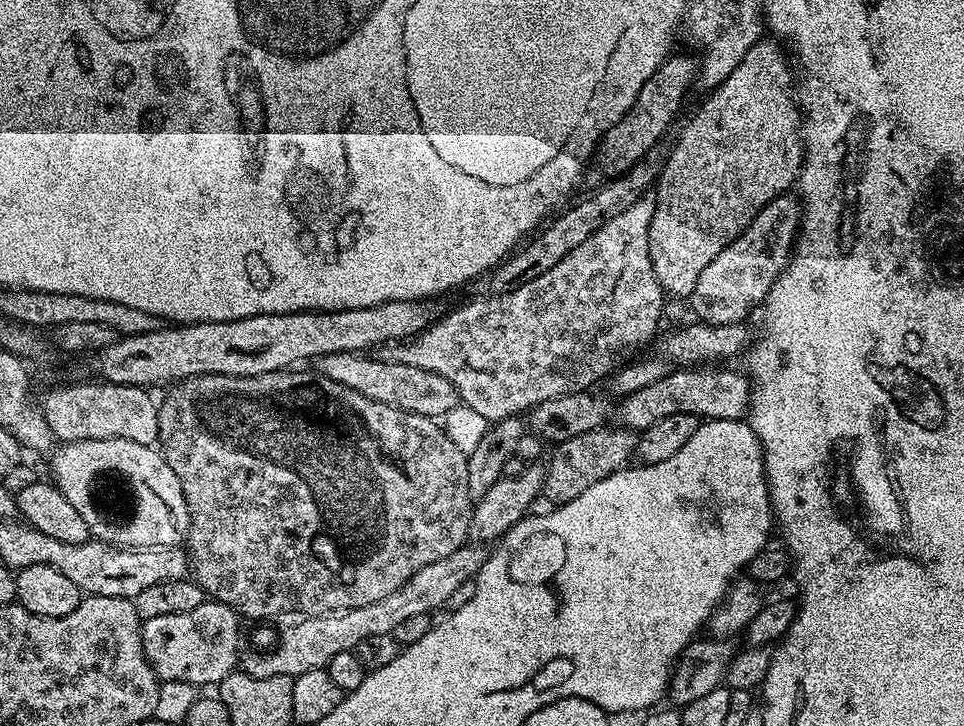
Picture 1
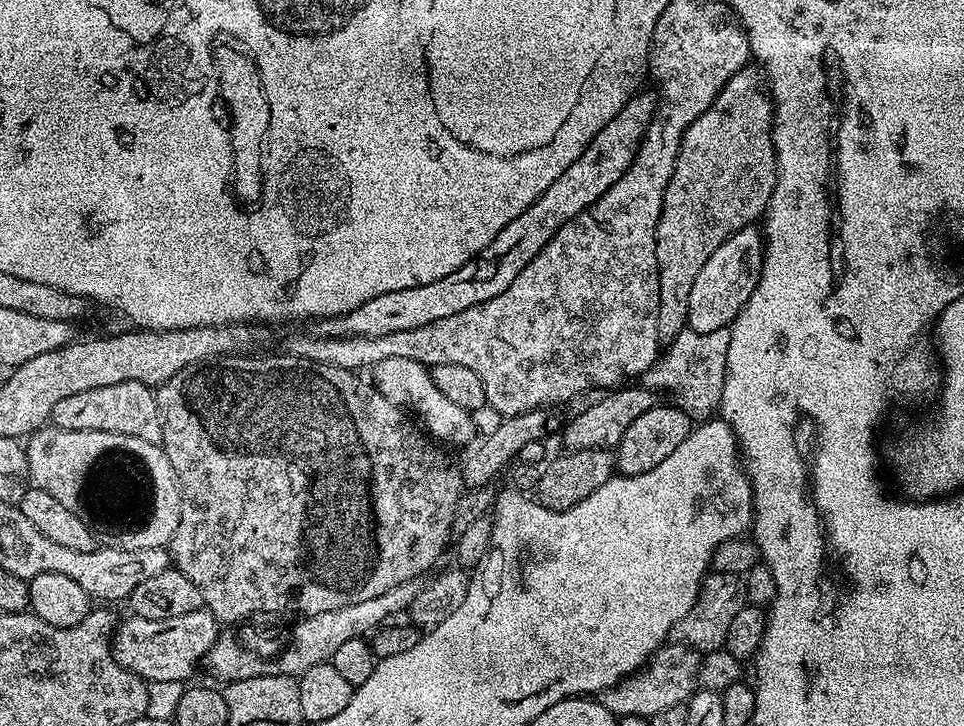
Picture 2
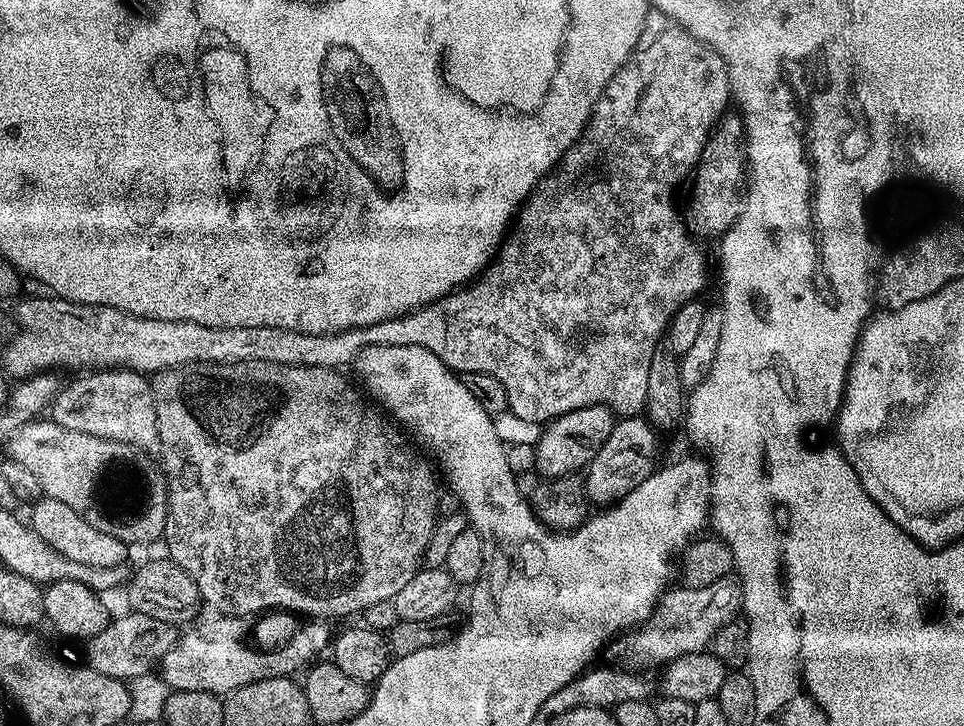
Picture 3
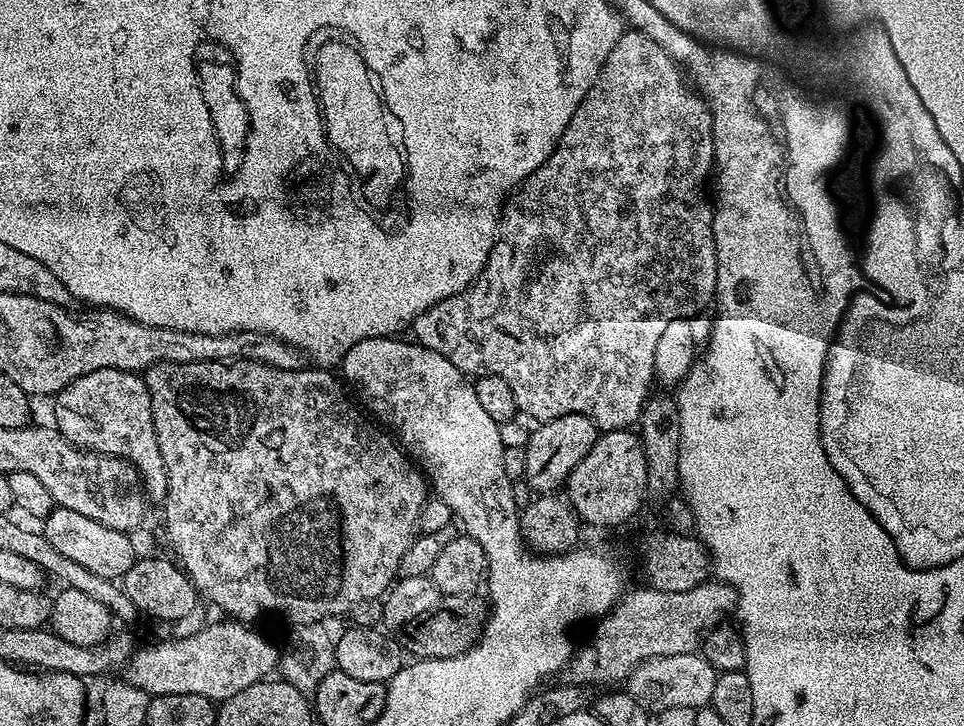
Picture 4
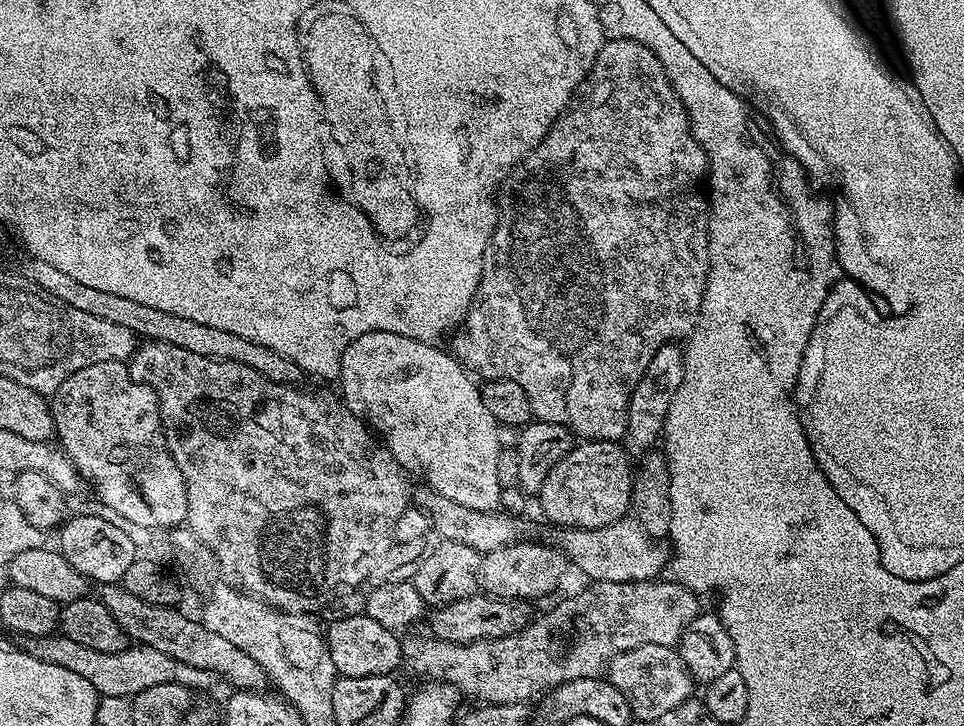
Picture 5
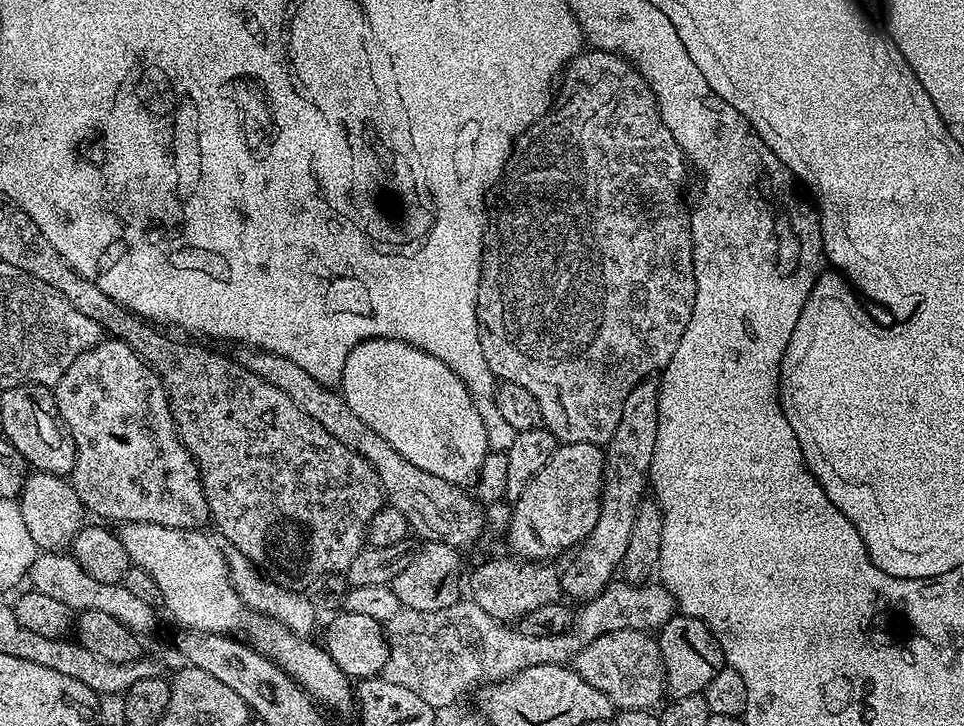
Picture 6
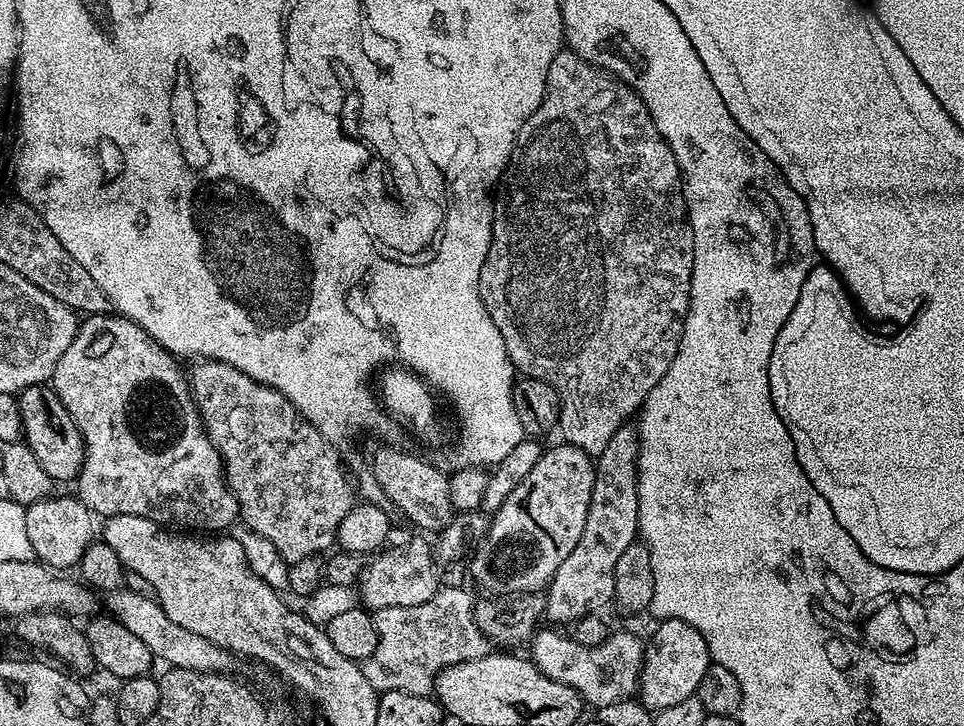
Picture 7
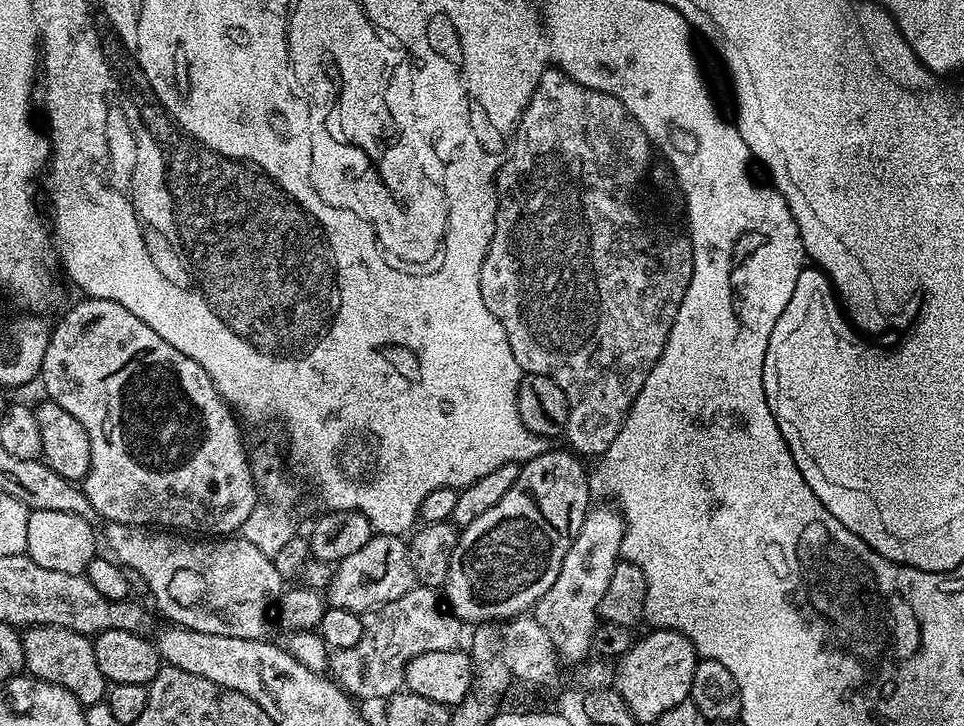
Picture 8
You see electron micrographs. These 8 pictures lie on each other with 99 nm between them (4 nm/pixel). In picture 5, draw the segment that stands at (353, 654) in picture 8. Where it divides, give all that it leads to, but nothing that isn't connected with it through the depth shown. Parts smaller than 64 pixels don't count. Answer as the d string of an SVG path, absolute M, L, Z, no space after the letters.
M668 578L643 580L642 582L589 583L577 596L561 602L545 616L537 615L527 631L520 635L495 640L473 640L471 644L455 644L437 640L431 634L412 636L402 644L402 664L416 676L429 676L432 682L447 684L453 689L473 696L476 702L490 704L518 704L528 702L531 696L539 697L560 684L574 682L574 678L600 678L605 675L608 664L618 654L634 650L638 646L653 644L667 648L679 645L682 634L696 622L702 608L697 593L679 582Z

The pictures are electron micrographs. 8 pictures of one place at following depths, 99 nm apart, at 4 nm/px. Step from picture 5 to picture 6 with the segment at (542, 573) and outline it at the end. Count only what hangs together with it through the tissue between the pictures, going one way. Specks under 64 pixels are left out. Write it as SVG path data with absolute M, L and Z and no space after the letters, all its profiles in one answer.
M511 558L512 560L488 560L480 564L472 573L466 576L466 592L470 599L482 610L486 610L495 620L501 622L516 622L525 612L537 610L540 606L547 606L561 599L560 572L552 569L548 562L537 562L523 558Z

